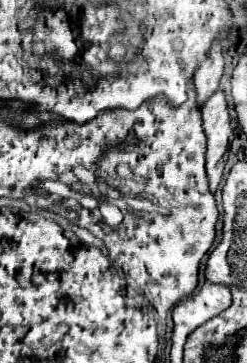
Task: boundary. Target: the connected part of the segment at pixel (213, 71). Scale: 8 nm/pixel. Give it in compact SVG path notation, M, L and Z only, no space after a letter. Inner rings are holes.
M216 43L210 49L208 59L200 65L200 69L194 73L194 87L196 87L196 105L202 107L210 95L216 93L220 77L224 71L224 57L220 51L220 45Z

